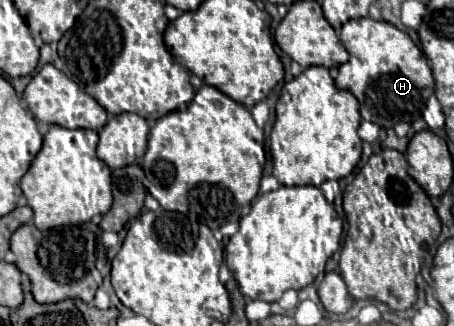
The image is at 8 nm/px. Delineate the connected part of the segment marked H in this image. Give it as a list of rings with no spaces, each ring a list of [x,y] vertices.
[[[370,17],[352,19],[340,31],[340,41],[350,53],[350,59],[340,65],[340,73],[336,77],[336,87],[352,91],[352,95],[360,103],[360,115],[366,121],[372,121],[384,129],[394,127],[396,123],[414,123],[422,117],[428,99],[434,95],[434,77],[428,65],[426,55],[416,47],[416,43],[400,29],[386,21],[374,21]]]

